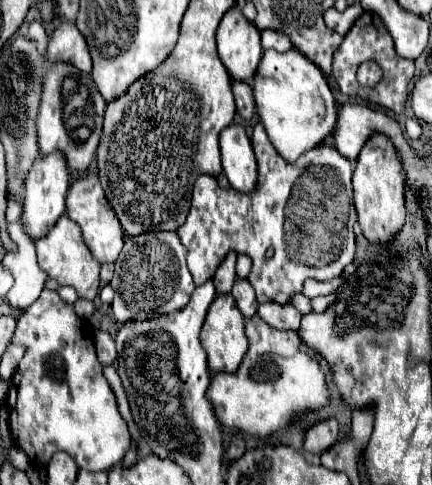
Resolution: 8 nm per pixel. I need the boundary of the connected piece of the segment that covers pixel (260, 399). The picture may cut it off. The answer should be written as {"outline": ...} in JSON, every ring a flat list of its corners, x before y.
{"outline":[[257,314,245,322,245,330,249,352,241,366,231,374,213,374,207,390,207,398,223,426,237,428,251,436,269,436,283,428,293,416,325,406,329,396,325,374,319,362,303,348,297,332,277,330]]}

